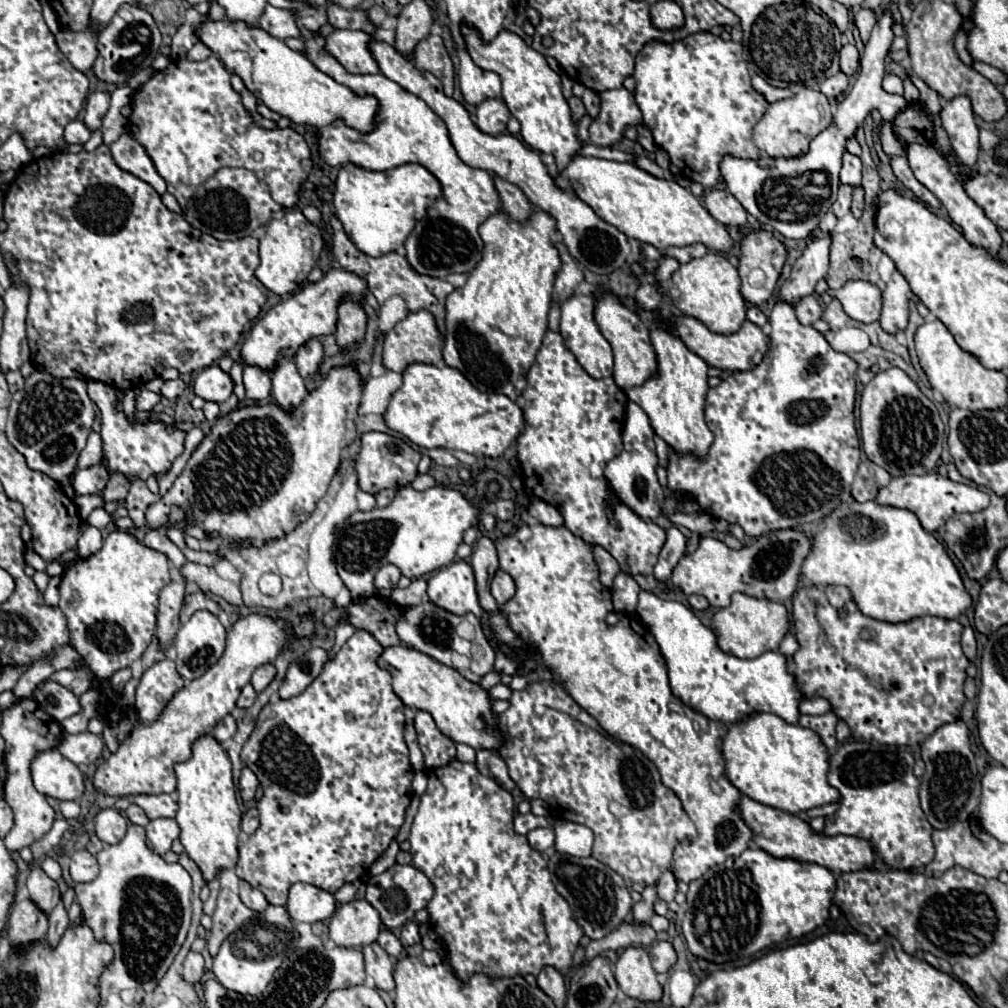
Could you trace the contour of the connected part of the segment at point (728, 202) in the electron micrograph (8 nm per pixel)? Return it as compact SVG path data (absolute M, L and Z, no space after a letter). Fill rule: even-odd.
M723 187L711 189L703 197L703 205L725 227L741 227L747 221L747 211L743 205Z

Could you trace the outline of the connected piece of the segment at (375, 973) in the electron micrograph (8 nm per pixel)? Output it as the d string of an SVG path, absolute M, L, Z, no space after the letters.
M371 943L363 947L363 959L365 959L365 973L373 979L375 987L393 991L393 961L385 953L385 949L379 943Z

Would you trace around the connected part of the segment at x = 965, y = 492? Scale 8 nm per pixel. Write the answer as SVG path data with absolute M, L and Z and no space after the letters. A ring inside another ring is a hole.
M925 473L925 475L901 475L901 477L893 477L891 483L887 487L881 487L879 495L877 495L877 503L879 505L891 505L891 507L901 507L907 509L911 513L917 515L917 519L921 521L921 527L929 533L937 531L951 515L955 513L973 513L973 511L981 511L989 505L989 495L967 487L963 483L955 483L947 477L941 477L939 473Z

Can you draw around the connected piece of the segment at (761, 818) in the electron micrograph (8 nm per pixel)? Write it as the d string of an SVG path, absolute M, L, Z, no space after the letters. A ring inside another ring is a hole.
M741 795L741 801L737 803L735 811L743 817L747 827L751 829L753 843L757 843L763 851L767 851L769 855L777 859L797 859L805 863L817 863L821 867L827 867L833 875L859 871L859 869L871 869L873 863L877 861L877 853L869 841L859 839L859 837L847 837L847 835L815 833L811 825L805 823L803 819L791 813L761 805L749 799L747 795Z

